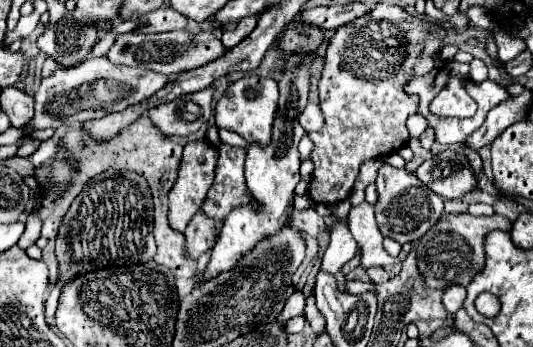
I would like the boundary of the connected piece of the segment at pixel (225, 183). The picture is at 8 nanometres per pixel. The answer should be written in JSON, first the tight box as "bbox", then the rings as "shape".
{"bbox":[202,145,256,227],"shape":[[[230,145],[219,146],[218,162],[216,165],[216,181],[208,191],[208,197],[202,205],[204,215],[216,221],[218,227],[226,221],[232,207],[256,203],[244,181],[244,163],[246,149]]]}

